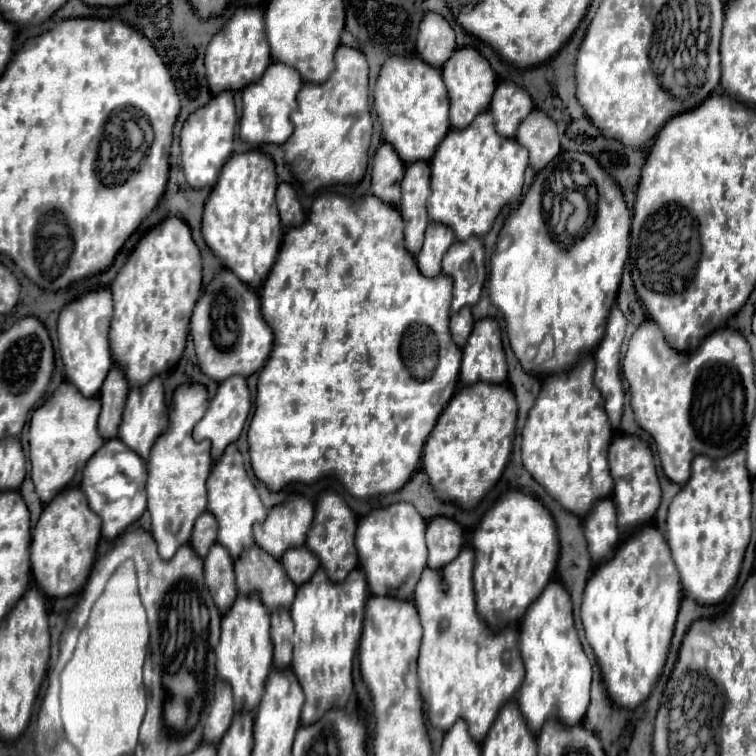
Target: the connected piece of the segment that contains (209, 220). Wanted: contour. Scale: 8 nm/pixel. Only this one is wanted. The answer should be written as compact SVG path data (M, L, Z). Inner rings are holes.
M262 151L234 153L222 167L204 207L202 235L208 247L228 269L254 289L264 283L282 241L282 225L274 199L276 187L276 165L270 155Z

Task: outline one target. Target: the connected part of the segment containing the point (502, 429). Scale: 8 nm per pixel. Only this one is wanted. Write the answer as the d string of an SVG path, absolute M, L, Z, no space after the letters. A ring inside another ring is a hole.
M478 381L474 385L460 387L444 407L422 453L422 469L428 473L436 493L442 499L454 501L464 509L474 509L480 503L480 499L488 493L488 489L500 479L512 451L514 431L516 431L516 397L506 383Z

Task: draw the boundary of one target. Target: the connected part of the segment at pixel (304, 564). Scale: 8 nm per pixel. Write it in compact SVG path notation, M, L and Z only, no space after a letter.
M304 545L302 547L290 547L284 555L282 555L282 565L288 573L288 577L296 583L296 585L302 585L306 583L314 571L318 569L320 561L316 559L316 555L312 555Z

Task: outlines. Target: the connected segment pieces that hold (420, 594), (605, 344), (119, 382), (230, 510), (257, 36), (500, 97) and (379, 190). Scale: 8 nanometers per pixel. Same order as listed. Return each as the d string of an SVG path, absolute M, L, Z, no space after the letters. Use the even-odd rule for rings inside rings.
M462 547L452 563L440 569L426 567L416 585L414 607L424 629L418 657L418 685L430 725L434 721L440 729L448 729L462 717L474 741L482 743L500 707L512 699L524 681L524 665L518 651L516 627L488 631L488 627L480 623L480 615L476 615L476 595L472 591L472 565L474 551Z
M614 303L612 315L608 315L608 327L606 327L604 339L600 341L600 347L596 347L596 351L594 351L594 359L596 359L594 383L596 383L596 389L604 397L606 413L608 413L614 429L618 429L622 405L624 405L624 395L622 395L624 391L622 391L622 383L618 379L620 345L624 339L624 331L626 331L626 319L624 319L620 307Z
M112 365L100 389L102 413L98 419L98 429L104 439L116 437L118 423L122 419L122 411L126 403L126 395L128 395L128 379L124 379L124 371L120 371L120 367Z
M230 443L212 467L212 473L208 477L208 511L218 519L218 543L224 545L234 559L238 559L242 549L254 543L252 525L254 521L264 521L266 507L258 497L254 481L244 469L244 459L236 443Z
M238 7L228 23L212 37L206 47L206 79L212 93L242 89L262 77L270 65L268 39L264 35L264 13L258 7Z
M500 81L498 83L492 103L490 103L490 111L494 117L496 131L500 135L514 137L520 121L532 109L534 109L534 103L532 103L528 91L524 91L524 87L516 85L514 81Z
M382 141L380 143L380 147L376 149L376 153L374 153L374 159L372 159L372 193L378 197L378 199L382 199L384 203L390 203L390 205L396 205L398 201L400 201L400 181L402 181L402 177L404 177L404 161L396 155L396 149L390 145L390 143L386 143L386 141Z

